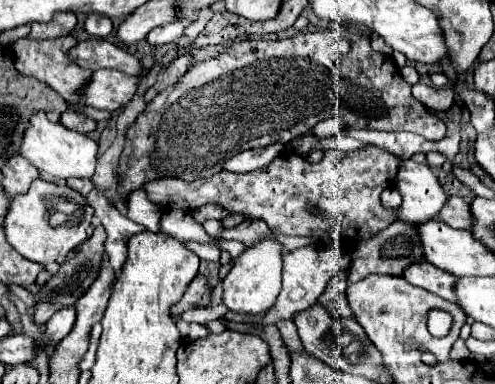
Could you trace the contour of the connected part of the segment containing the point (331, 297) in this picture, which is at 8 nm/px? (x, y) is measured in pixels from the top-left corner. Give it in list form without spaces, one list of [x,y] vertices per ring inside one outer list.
[[[344,277],[344,289],[336,289],[336,287],[330,289],[328,287],[326,295],[320,295],[320,299],[318,299],[318,303],[322,303],[322,307],[326,307],[332,313],[332,317],[336,317],[336,319],[352,317],[352,309],[350,309],[348,299],[346,299],[346,287],[348,287],[346,281],[348,279]]]

